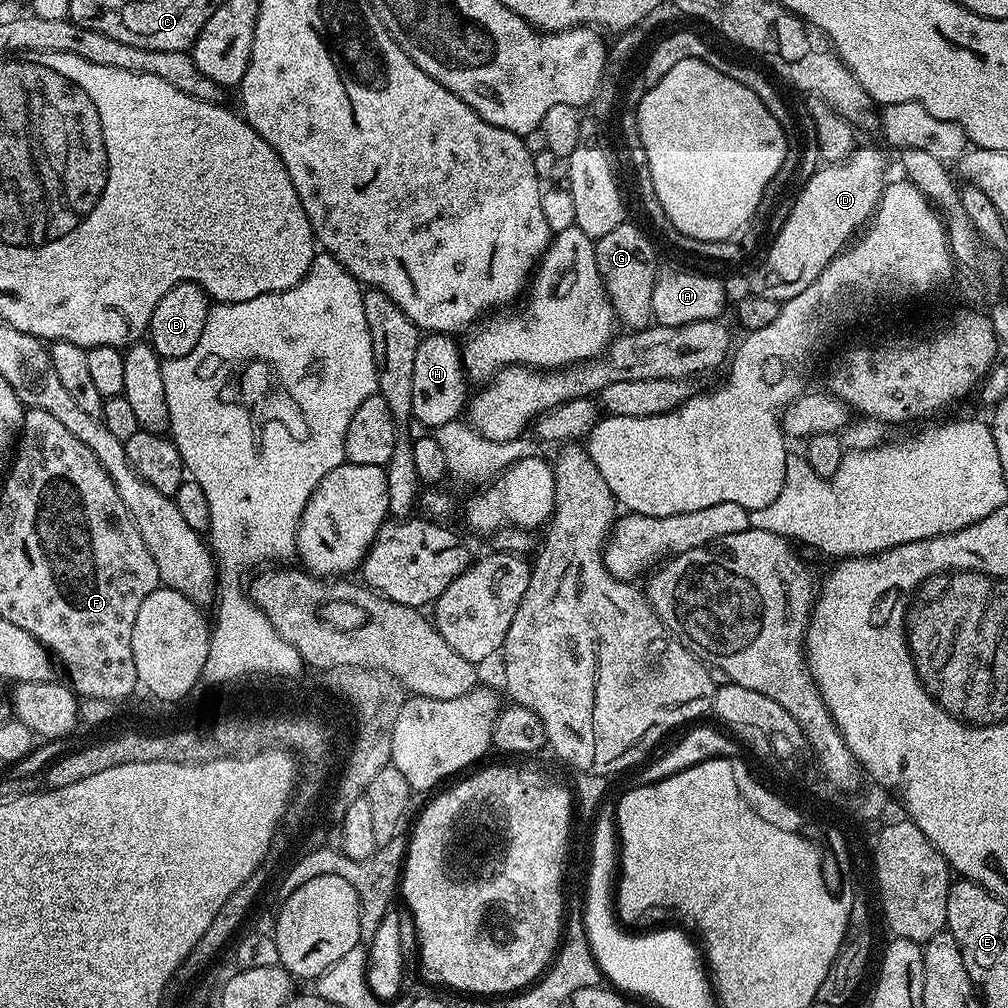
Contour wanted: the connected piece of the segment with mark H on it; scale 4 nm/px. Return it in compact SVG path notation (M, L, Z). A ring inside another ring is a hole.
M428 334L421 339L414 354L414 402L411 419L433 430L457 419L470 399L470 381L464 371L462 348L451 335ZM460 412L460 413L459 413Z

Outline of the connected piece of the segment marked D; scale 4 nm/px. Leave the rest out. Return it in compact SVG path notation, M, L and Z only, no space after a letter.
M857 146L852 149L847 160L838 164L828 164L821 172L814 173L805 182L804 189L794 196L792 209L782 230L778 230L771 237L772 245L769 246L764 261L753 270L751 295L783 302L794 298L794 294L802 294L802 290L806 290L806 286L810 286L814 278L818 278L818 274L826 270L828 263L839 256L849 241L869 223L877 204L880 203L880 197L884 195L885 187L884 156L876 148Z

